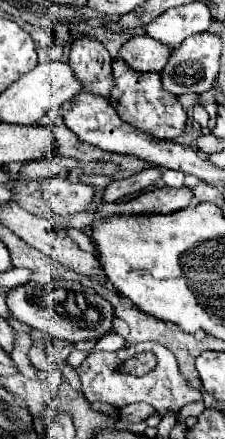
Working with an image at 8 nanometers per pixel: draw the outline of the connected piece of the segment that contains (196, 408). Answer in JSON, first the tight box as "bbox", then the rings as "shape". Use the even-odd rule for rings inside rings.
{"bbox":[179,400,205,420],"shape":[[[203,400],[193,402],[193,404],[187,404],[187,406],[183,406],[183,408],[181,408],[181,412],[179,412],[179,420],[185,420],[187,416],[199,416],[203,410],[205,410]]]}

